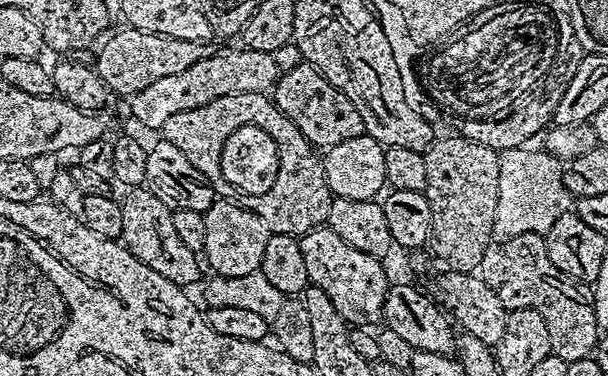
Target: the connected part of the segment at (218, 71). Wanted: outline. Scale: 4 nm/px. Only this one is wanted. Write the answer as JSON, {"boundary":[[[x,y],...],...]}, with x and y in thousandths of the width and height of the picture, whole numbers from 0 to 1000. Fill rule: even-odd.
{"boundary":[[[411,138],[391,144],[385,165],[372,154],[367,165],[332,165],[327,176],[313,176],[308,186],[276,191],[263,213],[243,223],[229,250],[212,263],[219,322],[245,346],[260,346],[265,335],[278,338],[286,314],[299,298],[336,287],[349,266],[382,255],[383,250],[429,250],[444,245],[457,218],[457,176],[451,168],[449,141]]]}

